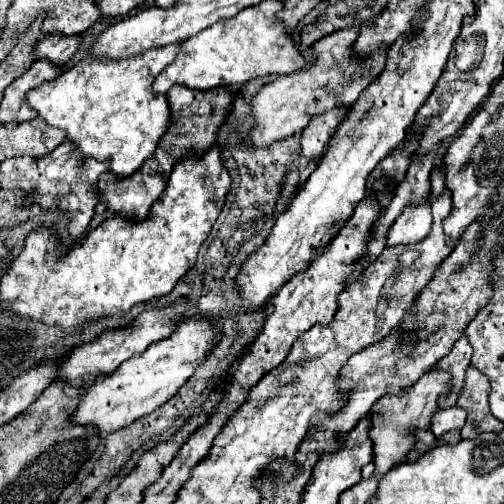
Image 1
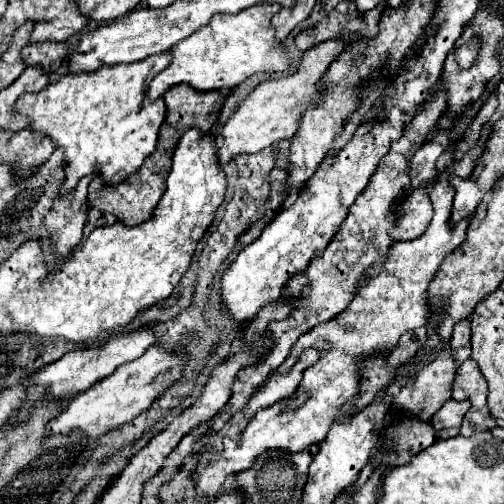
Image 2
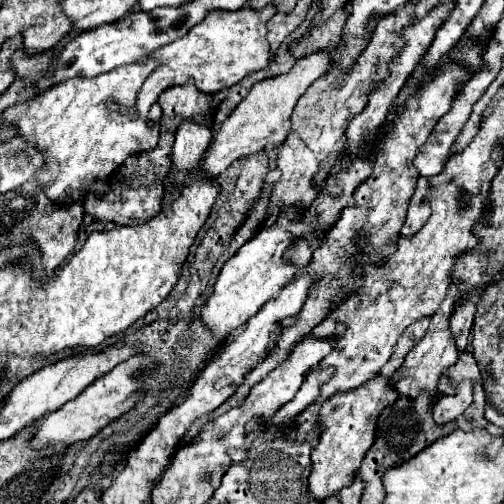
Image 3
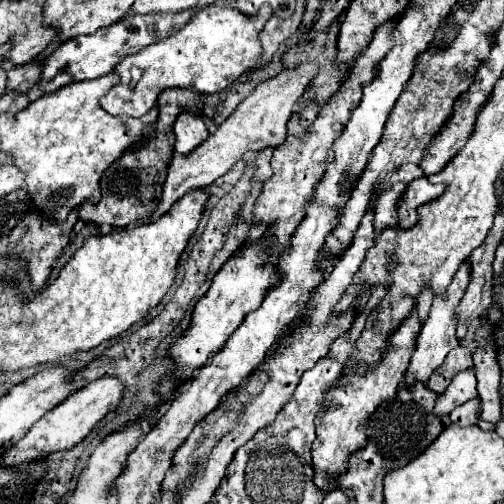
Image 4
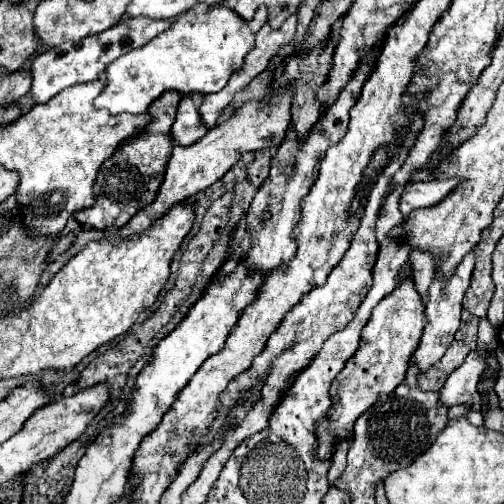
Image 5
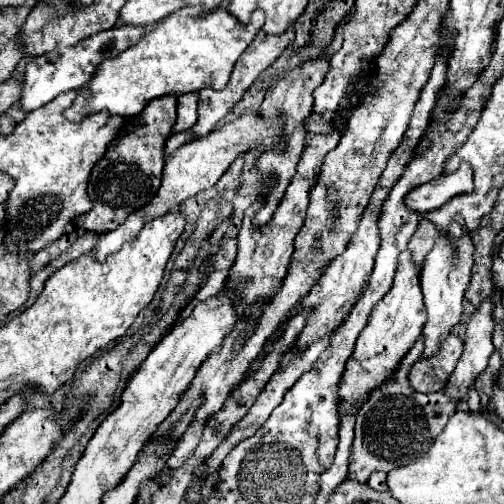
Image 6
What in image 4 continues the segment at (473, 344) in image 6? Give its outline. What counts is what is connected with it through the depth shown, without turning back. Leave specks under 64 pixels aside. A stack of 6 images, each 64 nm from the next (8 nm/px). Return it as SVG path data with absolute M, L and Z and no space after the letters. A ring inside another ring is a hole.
M468 368L468 370L462 370L458 372L452 382L448 384L446 392L440 394L438 402L436 402L436 414L438 416L444 416L444 414L450 414L456 406L472 400L472 398L478 398L478 390L476 390L476 368Z

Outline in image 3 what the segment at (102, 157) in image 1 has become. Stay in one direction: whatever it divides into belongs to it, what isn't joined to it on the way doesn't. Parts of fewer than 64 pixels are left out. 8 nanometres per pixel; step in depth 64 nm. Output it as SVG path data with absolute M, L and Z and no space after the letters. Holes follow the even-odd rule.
M148 60L146 64L124 64L96 78L64 80L44 94L2 112L4 126L14 126L14 136L22 138L44 156L44 172L40 174L40 180L50 202L56 206L70 206L88 192L102 196L108 188L108 176L128 156L156 146L162 116L158 104L154 104L144 118L116 114L106 108L108 98L114 98L124 106L134 104L144 78L156 66L154 60Z

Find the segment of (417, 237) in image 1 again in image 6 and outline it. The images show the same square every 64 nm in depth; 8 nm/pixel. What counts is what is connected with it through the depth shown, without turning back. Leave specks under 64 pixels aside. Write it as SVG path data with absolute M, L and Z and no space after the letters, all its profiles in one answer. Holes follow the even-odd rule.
M460 164L456 172L440 174L436 180L430 180L428 184L414 188L406 196L406 206L414 208L420 214L426 214L444 206L454 196L470 192L472 192L472 168L468 168L468 164Z

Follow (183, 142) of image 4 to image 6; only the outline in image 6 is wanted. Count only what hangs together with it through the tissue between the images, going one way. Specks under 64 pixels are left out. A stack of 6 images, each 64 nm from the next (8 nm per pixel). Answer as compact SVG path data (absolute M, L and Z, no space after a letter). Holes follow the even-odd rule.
M190 92L190 94L178 96L178 120L176 120L174 132L190 130L196 124L196 118L198 118L196 108L198 108L198 94Z

